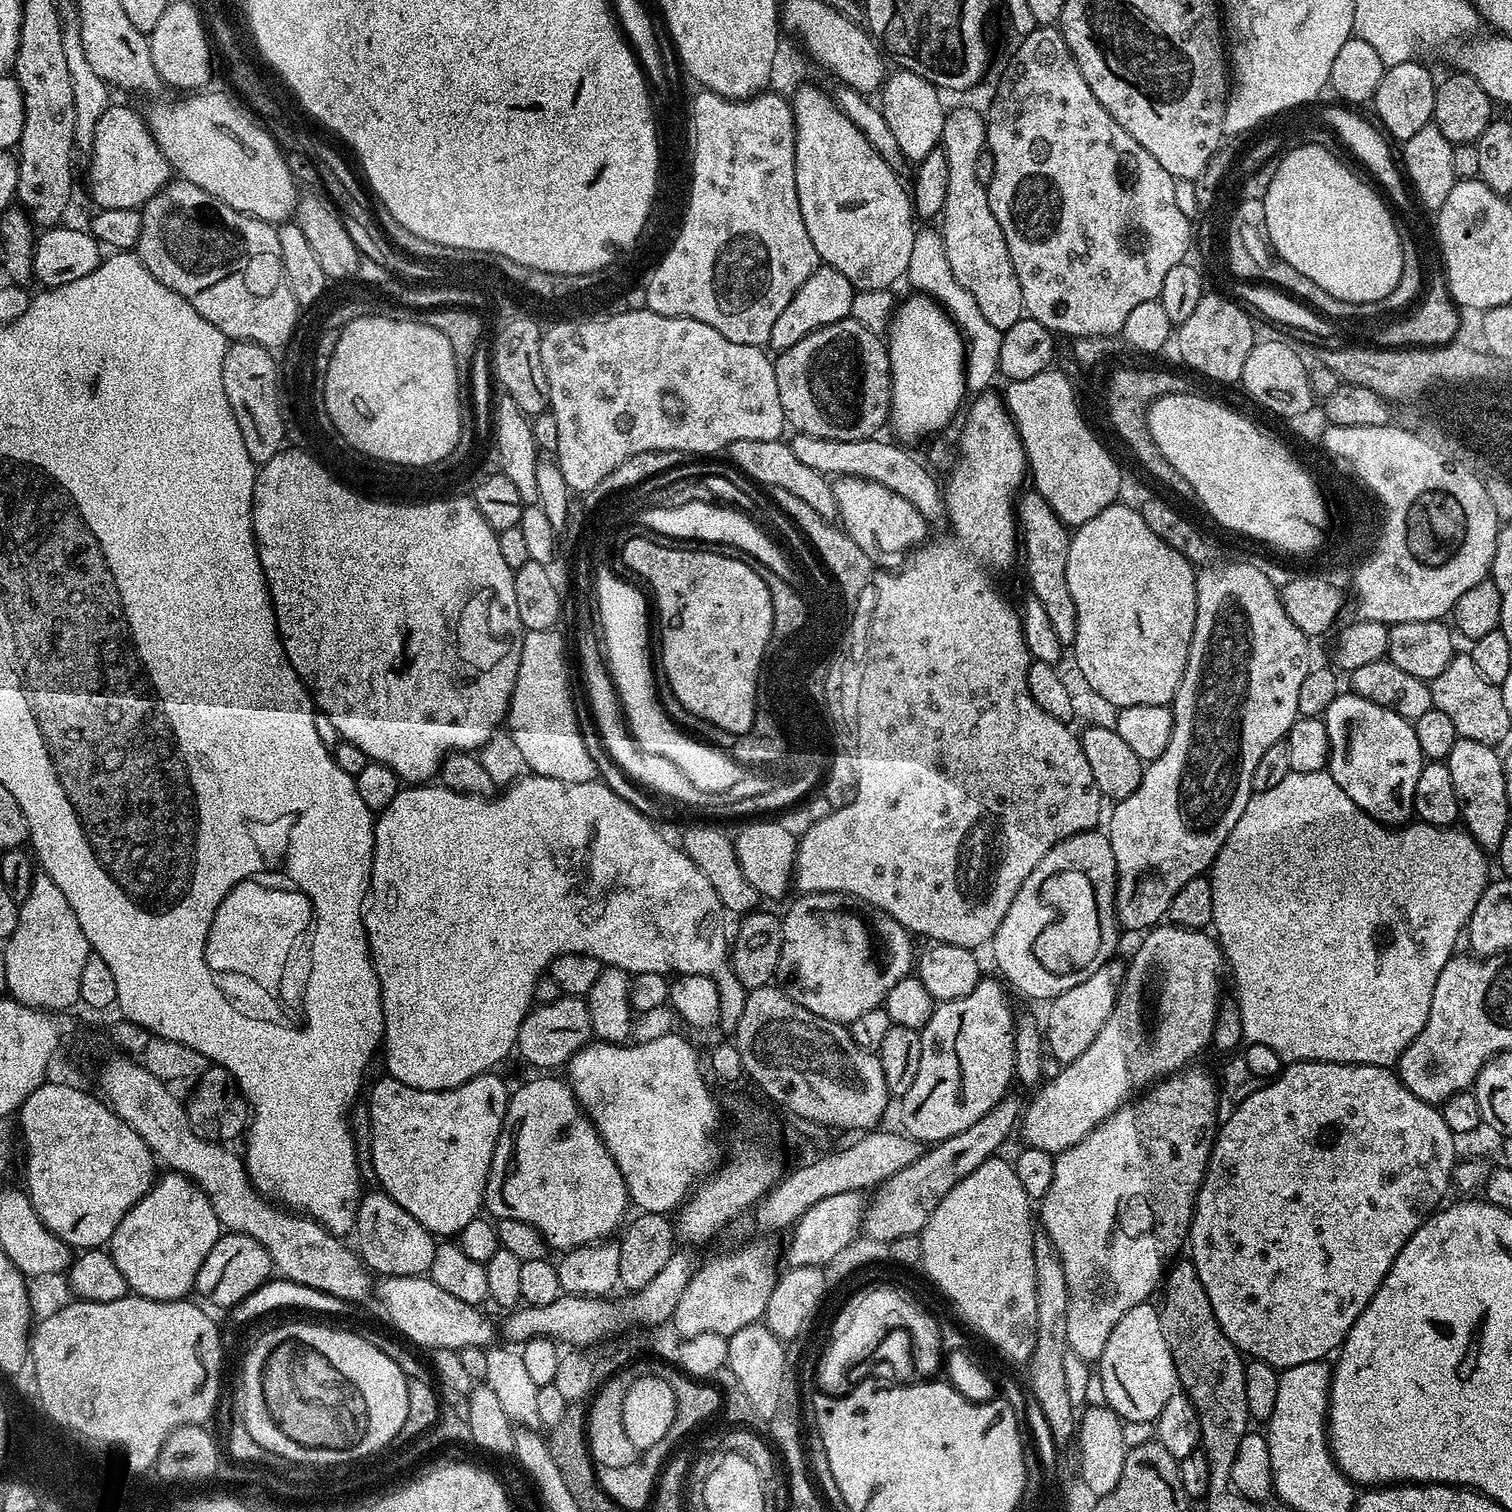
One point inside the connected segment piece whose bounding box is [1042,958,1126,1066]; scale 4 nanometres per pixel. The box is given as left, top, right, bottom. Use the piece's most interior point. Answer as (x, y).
(1074, 1017)

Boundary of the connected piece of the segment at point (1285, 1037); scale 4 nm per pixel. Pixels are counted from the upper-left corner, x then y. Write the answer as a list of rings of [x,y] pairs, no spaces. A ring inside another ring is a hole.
[[[1325,770],[1325,771],[1323,771],[1323,772],[1293,772],[1293,771],[1291,771],[1291,772],[1289,772],[1289,773],[1288,773],[1288,776],[1287,776],[1287,777],[1286,777],[1286,778],[1282,778],[1282,782],[1278,782],[1278,786],[1274,786],[1274,787],[1273,787],[1273,788],[1271,788],[1271,789],[1270,789],[1270,790],[1262,790],[1262,791],[1261,791],[1261,792],[1253,792],[1253,793],[1252,793],[1252,797],[1251,797],[1251,798],[1250,798],[1250,802],[1246,802],[1246,810],[1242,810],[1242,818],[1238,818],[1238,823],[1236,823],[1236,824],[1235,824],[1235,825],[1234,825],[1234,830],[1230,830],[1230,838],[1226,838],[1226,842],[1225,842],[1225,843],[1224,843],[1224,845],[1223,845],[1223,846],[1222,846],[1222,850],[1221,850],[1221,851],[1220,851],[1220,852],[1219,852],[1219,853],[1218,853],[1218,854],[1217,854],[1217,856],[1216,856],[1216,860],[1215,860],[1215,861],[1214,861],[1214,862],[1213,862],[1213,863],[1212,863],[1212,866],[1211,866],[1211,869],[1210,869],[1210,879],[1211,879],[1211,882],[1212,882],[1212,893],[1213,893],[1213,894],[1214,894],[1214,910],[1213,910],[1213,911],[1212,911],[1212,923],[1211,923],[1211,927],[1212,927],[1212,928],[1213,928],[1213,929],[1214,929],[1214,935],[1215,935],[1215,937],[1216,937],[1216,939],[1217,939],[1217,941],[1218,941],[1218,943],[1219,943],[1219,946],[1220,946],[1220,951],[1221,951],[1221,952],[1223,952],[1223,953],[1224,953],[1224,958],[1225,958],[1225,961],[1226,961],[1226,968],[1227,968],[1227,971],[1228,971],[1228,972],[1229,972],[1229,973],[1230,973],[1230,976],[1231,976],[1231,972],[1232,972],[1232,980],[1233,980],[1233,982],[1234,982],[1234,983],[1236,983],[1236,993],[1234,993],[1234,999],[1235,999],[1235,1001],[1236,1001],[1236,1004],[1237,1004],[1237,1006],[1238,1006],[1238,1007],[1239,1007],[1239,1008],[1240,1008],[1240,1012],[1241,1012],[1241,1024],[1242,1024],[1242,1036],[1243,1036],[1243,1039],[1244,1039],[1244,1040],[1245,1040],[1245,1041],[1247,1041],[1247,1043],[1248,1043],[1248,1044],[1261,1044],[1261,1045],[1262,1045],[1262,1046],[1267,1046],[1267,1047],[1268,1047],[1268,1048],[1269,1048],[1269,1050],[1274,1050],[1274,1054],[1278,1054],[1278,1058],[1279,1058],[1279,1059],[1280,1059],[1280,1061],[1282,1061],[1282,1062],[1299,1062],[1299,1061],[1301,1061],[1301,1060],[1321,1060],[1321,1061],[1322,1061],[1322,1062],[1326,1062],[1326,1063],[1327,1063],[1327,1064],[1373,1064],[1373,1065],[1374,1065],[1374,1066],[1382,1066],[1382,1067],[1383,1067],[1383,1068],[1386,1068],[1386,1067],[1389,1067],[1389,1066],[1392,1066],[1392,1065],[1395,1065],[1395,1064],[1396,1064],[1396,1063],[1397,1063],[1397,1061],[1399,1061],[1399,1058],[1400,1058],[1400,1056],[1401,1056],[1401,1054],[1403,1054],[1403,1053],[1404,1053],[1404,1051],[1405,1051],[1405,1050],[1406,1050],[1406,1046],[1410,1046],[1410,1042],[1414,1042],[1414,1038],[1418,1038],[1418,1034],[1422,1034],[1422,1030],[1423,1030],[1423,1029],[1424,1029],[1424,1027],[1425,1027],[1425,1026],[1426,1026],[1426,1018],[1430,1018],[1430,1002],[1431,1002],[1431,1001],[1432,1001],[1432,999],[1433,999],[1433,998],[1434,998],[1434,985],[1436,985],[1436,984],[1437,984],[1437,982],[1438,982],[1438,974],[1442,974],[1442,966],[1446,966],[1446,962],[1447,962],[1447,961],[1448,961],[1448,959],[1450,959],[1450,958],[1451,958],[1451,956],[1453,956],[1453,954],[1454,954],[1454,953],[1455,953],[1455,952],[1456,952],[1456,951],[1457,951],[1457,948],[1456,948],[1456,943],[1458,943],[1458,942],[1459,942],[1459,940],[1460,940],[1460,943],[1461,943],[1461,940],[1462,940],[1462,933],[1463,933],[1463,932],[1464,932],[1464,931],[1465,931],[1465,929],[1467,929],[1467,926],[1468,926],[1468,920],[1469,920],[1469,918],[1471,918],[1471,917],[1472,917],[1472,915],[1473,915],[1473,914],[1474,914],[1474,906],[1478,906],[1478,898],[1482,898],[1482,894],[1483,894],[1483,893],[1484,893],[1484,889],[1485,889],[1485,888],[1487,888],[1487,887],[1488,887],[1488,885],[1489,885],[1489,883],[1490,883],[1490,875],[1489,875],[1489,876],[1488,876],[1488,864],[1489,864],[1489,868],[1490,868],[1490,860],[1489,860],[1489,857],[1488,857],[1488,856],[1487,856],[1487,855],[1486,855],[1486,853],[1485,853],[1485,851],[1484,851],[1484,849],[1483,849],[1483,848],[1481,848],[1481,846],[1480,846],[1480,844],[1479,844],[1479,842],[1477,842],[1477,841],[1476,841],[1476,839],[1474,839],[1474,838],[1473,838],[1473,836],[1471,836],[1471,834],[1469,834],[1469,832],[1468,832],[1468,831],[1466,831],[1466,830],[1461,830],[1461,829],[1460,829],[1460,828],[1459,828],[1459,827],[1456,827],[1456,826],[1453,826],[1453,827],[1450,827],[1450,828],[1439,828],[1439,827],[1438,827],[1438,826],[1430,826],[1430,825],[1429,825],[1429,824],[1422,824],[1422,823],[1419,823],[1419,822],[1409,822],[1409,823],[1407,823],[1407,824],[1405,824],[1405,825],[1403,825],[1403,826],[1388,826],[1388,827],[1385,827],[1385,825],[1382,825],[1382,824],[1380,824],[1380,823],[1379,823],[1379,822],[1378,822],[1378,821],[1376,821],[1376,819],[1375,819],[1375,818],[1374,818],[1374,817],[1372,817],[1372,816],[1371,816],[1371,815],[1370,815],[1370,814],[1366,814],[1366,810],[1362,810],[1362,809],[1361,809],[1361,808],[1359,808],[1359,807],[1358,807],[1358,805],[1356,805],[1356,803],[1355,803],[1355,802],[1354,802],[1354,798],[1350,798],[1350,797],[1348,797],[1348,795],[1346,795],[1346,790],[1342,790],[1342,786],[1338,786],[1338,782],[1334,782],[1334,778],[1333,778],[1333,777],[1332,777],[1332,775],[1330,775],[1330,774],[1329,774],[1329,772],[1327,772],[1327,771],[1326,771],[1326,770]]]

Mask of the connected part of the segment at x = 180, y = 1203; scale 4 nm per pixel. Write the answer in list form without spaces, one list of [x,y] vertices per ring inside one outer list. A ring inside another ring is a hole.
[[[168,1170],[118,1222],[110,1251],[118,1274],[135,1295],[151,1300],[182,1300],[195,1289],[198,1270],[222,1235],[218,1214],[207,1202],[206,1194],[193,1180]]]

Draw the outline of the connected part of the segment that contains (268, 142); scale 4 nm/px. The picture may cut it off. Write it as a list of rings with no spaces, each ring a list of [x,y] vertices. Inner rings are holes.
[[[208,91],[185,95],[188,96],[185,100],[156,104],[146,112],[148,129],[152,131],[154,142],[158,142],[173,173],[179,179],[188,180],[194,186],[206,190],[206,194],[216,196],[218,202],[226,202],[226,206],[242,214],[269,222],[291,221],[296,210],[298,191],[296,192],[296,180],[284,161],[285,153],[281,145],[273,140],[268,129],[239,99],[231,100],[224,92]]]

